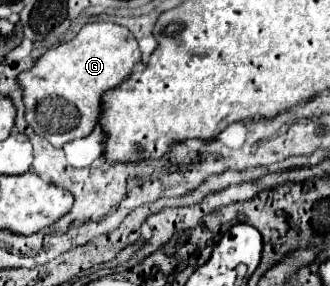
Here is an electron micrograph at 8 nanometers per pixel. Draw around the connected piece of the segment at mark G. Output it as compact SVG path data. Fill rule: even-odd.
M106 21L84 25L74 39L48 49L32 69L18 75L24 89L26 121L56 149L90 135L102 115L102 95L126 81L136 63L140 63L140 49L130 29Z

